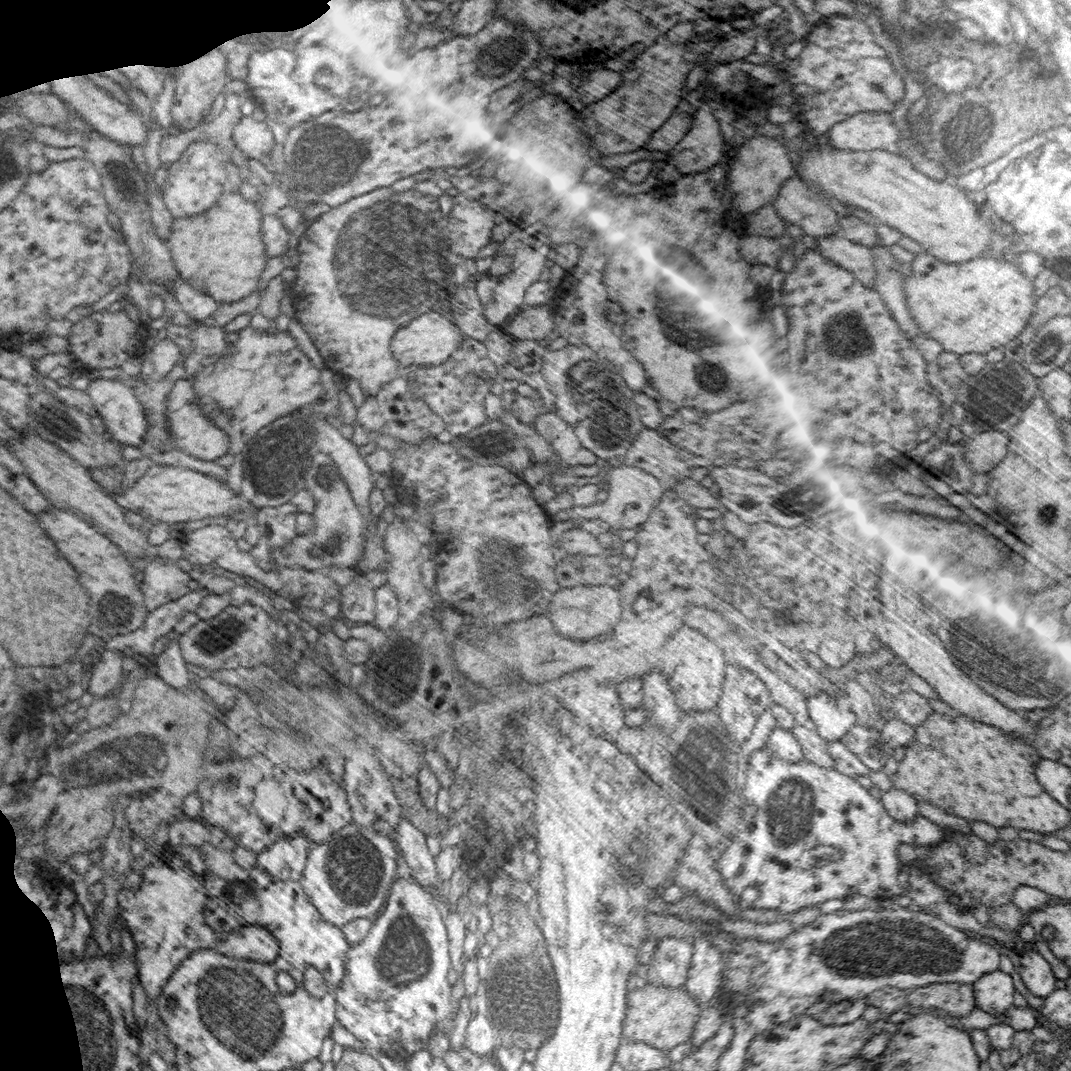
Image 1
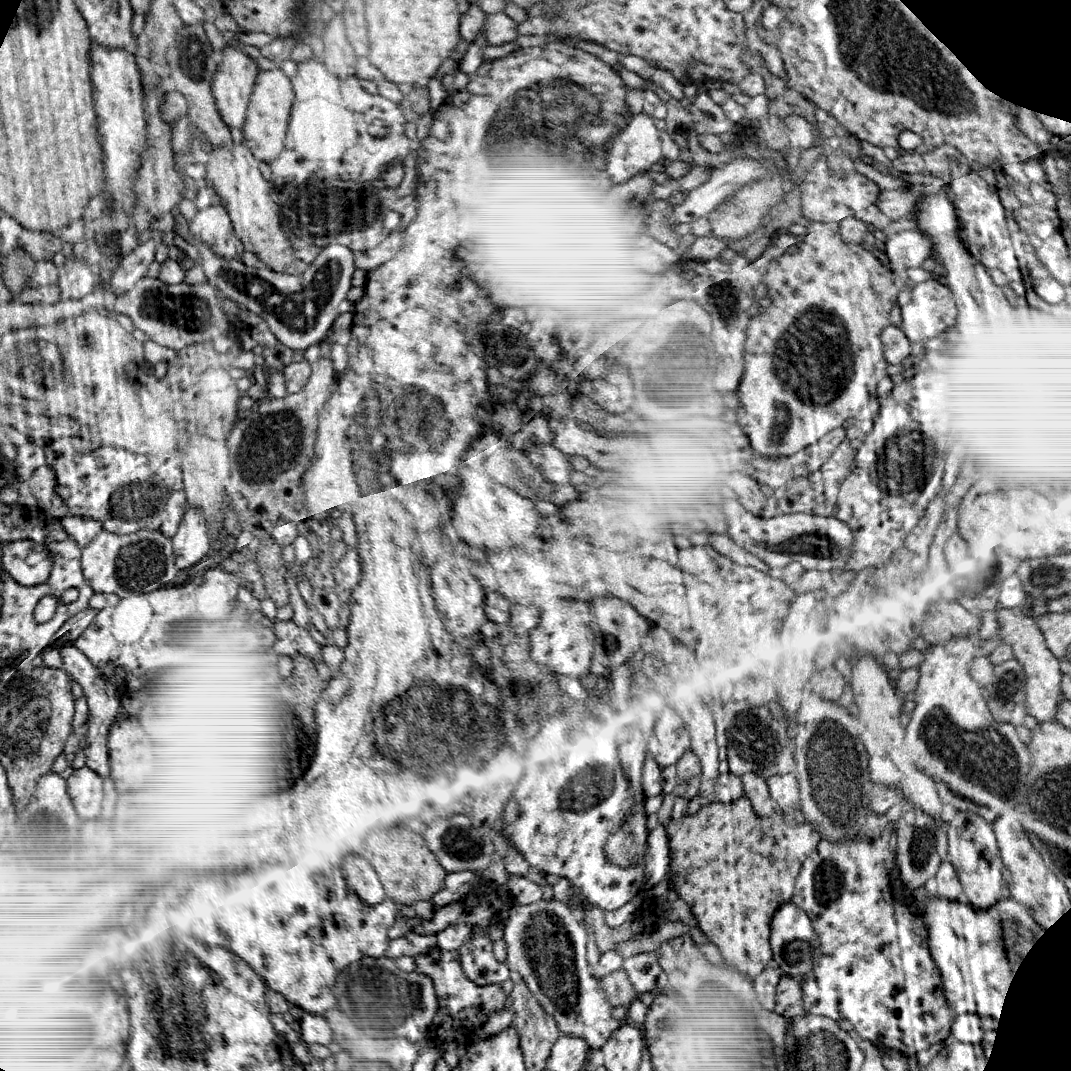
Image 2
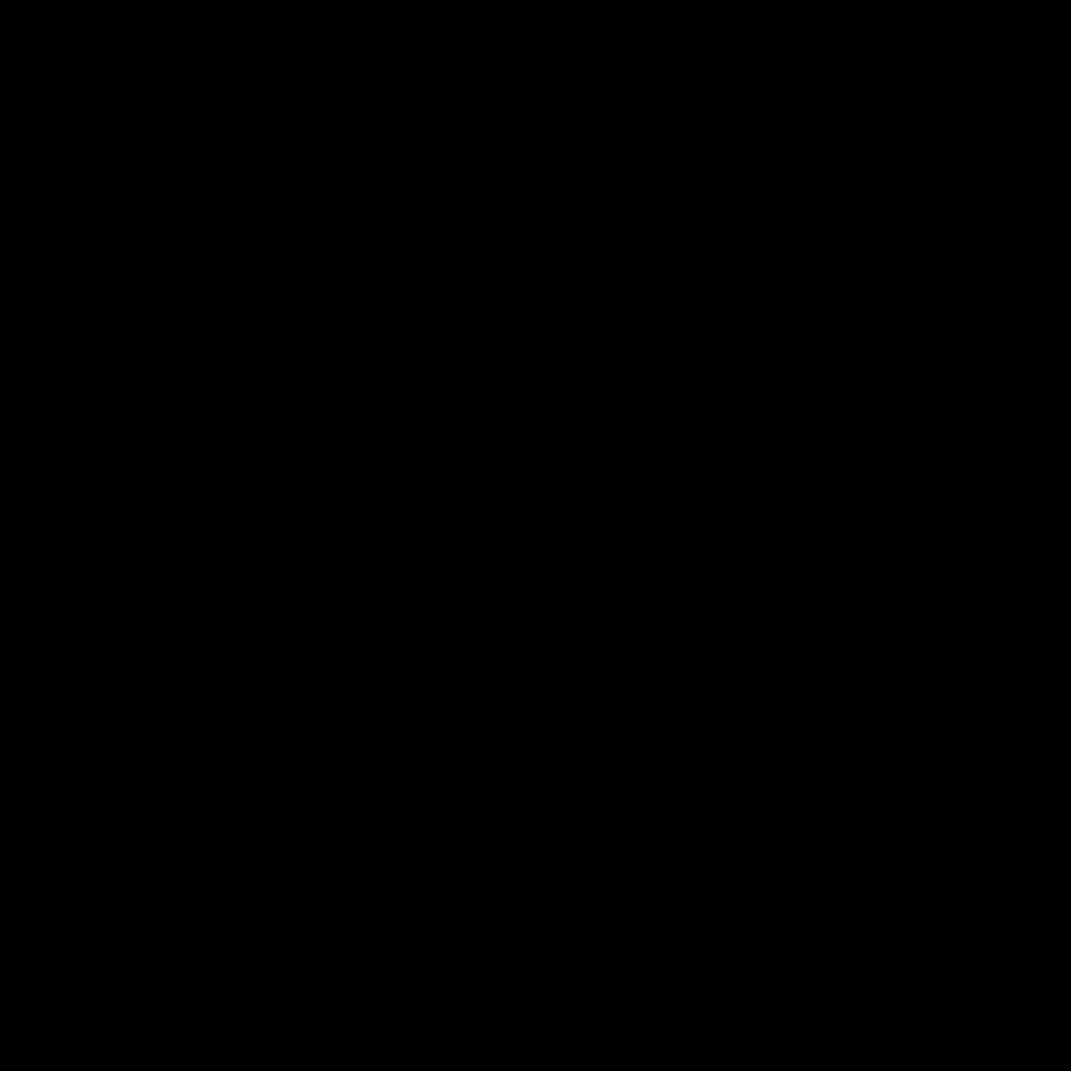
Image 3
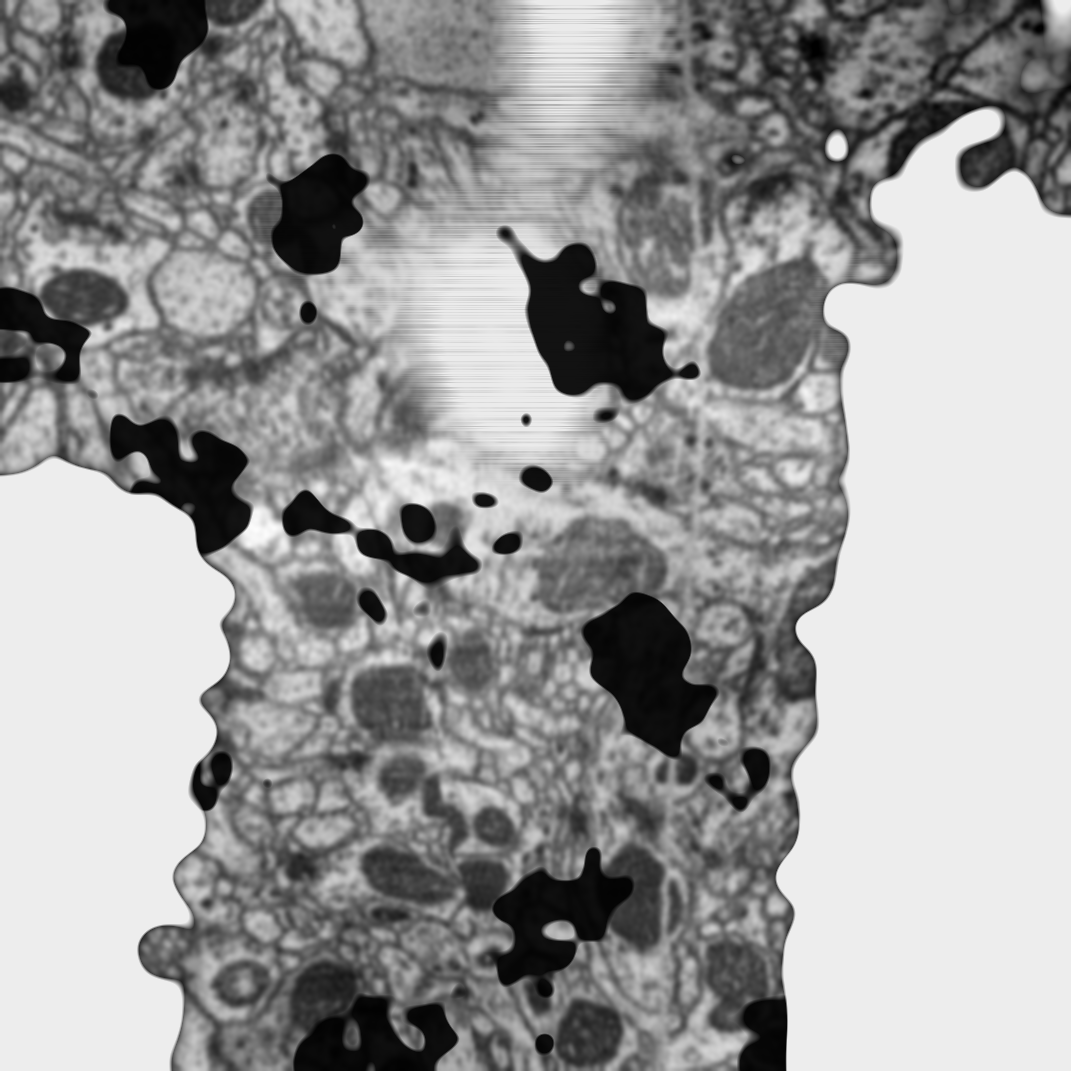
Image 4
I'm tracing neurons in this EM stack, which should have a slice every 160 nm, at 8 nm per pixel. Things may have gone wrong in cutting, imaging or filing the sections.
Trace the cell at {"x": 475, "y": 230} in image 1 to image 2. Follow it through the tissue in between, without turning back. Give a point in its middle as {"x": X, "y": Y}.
{"x": 635, "y": 148}

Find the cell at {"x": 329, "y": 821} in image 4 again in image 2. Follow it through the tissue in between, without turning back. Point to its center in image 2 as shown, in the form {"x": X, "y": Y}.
{"x": 935, "y": 305}

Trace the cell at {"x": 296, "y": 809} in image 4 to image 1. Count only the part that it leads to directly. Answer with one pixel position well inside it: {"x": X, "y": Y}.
{"x": 698, "y": 149}

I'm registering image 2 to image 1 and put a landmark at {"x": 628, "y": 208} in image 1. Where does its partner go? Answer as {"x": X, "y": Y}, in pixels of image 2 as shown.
{"x": 837, "y": 246}

